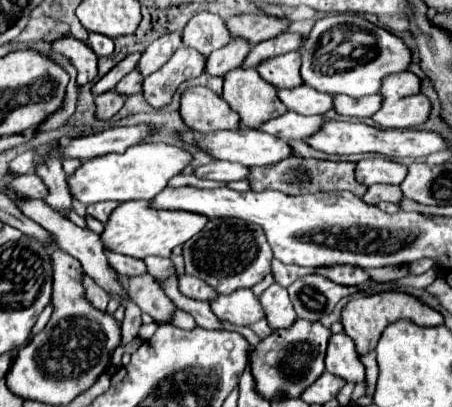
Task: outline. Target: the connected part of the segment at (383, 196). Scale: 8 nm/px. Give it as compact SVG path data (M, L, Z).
M370 186L362 200L370 206L376 206L378 202L394 202L400 204L400 188L398 186Z

